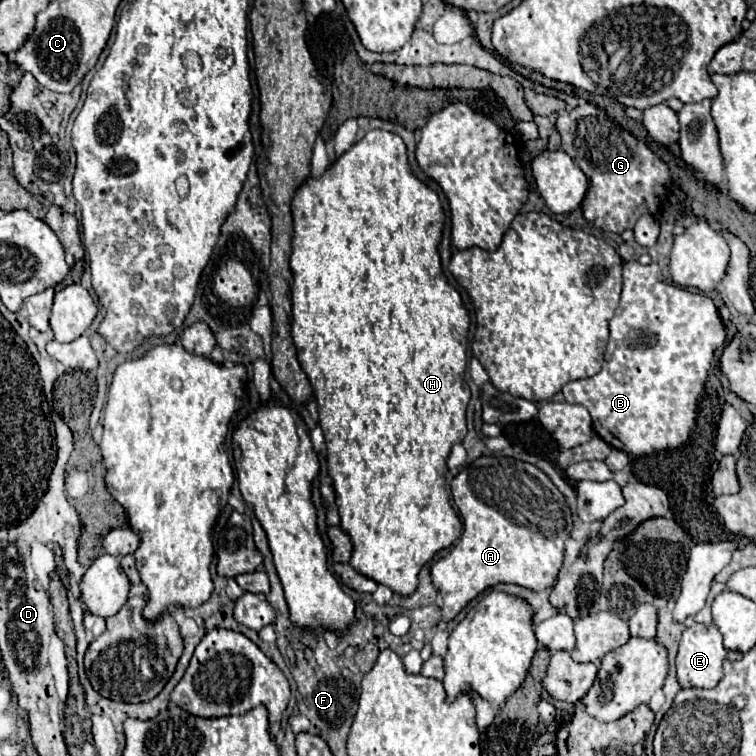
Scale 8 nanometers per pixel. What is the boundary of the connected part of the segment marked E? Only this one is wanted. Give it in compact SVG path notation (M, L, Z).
M690 622L680 638L678 654L676 654L676 676L682 688L714 688L722 680L722 662L726 658L726 650L722 644L722 634L714 624L698 624Z

